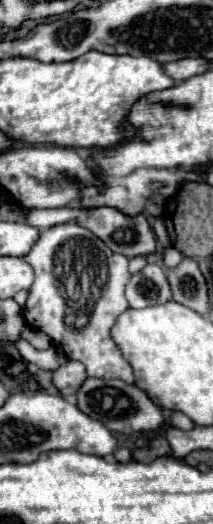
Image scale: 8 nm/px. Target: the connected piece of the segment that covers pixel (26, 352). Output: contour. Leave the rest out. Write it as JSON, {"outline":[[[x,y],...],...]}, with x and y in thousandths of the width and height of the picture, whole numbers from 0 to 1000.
{"outline":[[[94,645],[85,653],[75,653],[75,664],[85,664],[85,672],[94,672],[94,679],[122,687],[122,691],[141,691],[141,695],[160,695],[160,698],[178,698],[178,702],[197,702],[197,706],[244,706],[254,698],[263,698],[263,687],[244,691],[244,698],[235,698],[235,676],[254,676],[254,672],[188,672],[188,668],[169,668],[169,664],[150,664],[113,645]]]}

